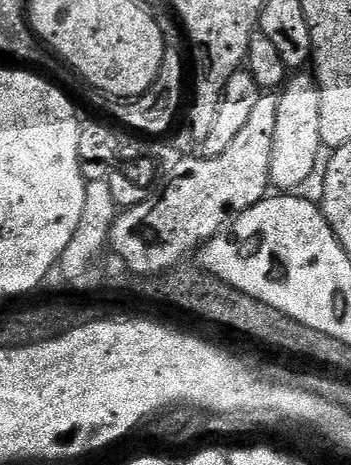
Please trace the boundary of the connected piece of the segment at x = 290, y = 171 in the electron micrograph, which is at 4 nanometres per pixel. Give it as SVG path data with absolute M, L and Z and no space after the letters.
M293 74L280 89L275 114L275 143L271 146L271 174L269 179L274 189L289 194L315 176L315 158L323 147L319 130L321 128L321 91L317 89L312 75Z

